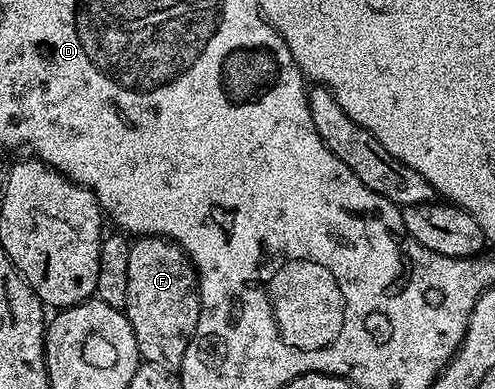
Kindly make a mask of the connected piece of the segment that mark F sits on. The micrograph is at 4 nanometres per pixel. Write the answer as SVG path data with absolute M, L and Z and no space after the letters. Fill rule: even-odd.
M140 236L130 244L128 302L124 311L136 334L139 357L152 366L181 373L190 336L200 318L200 298L198 273L179 244L164 236Z

